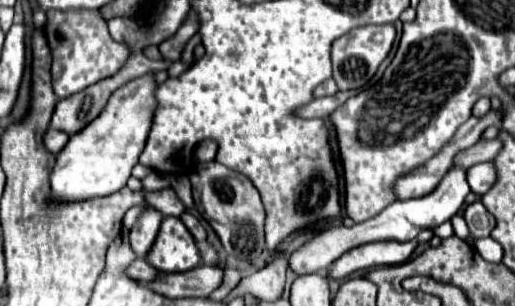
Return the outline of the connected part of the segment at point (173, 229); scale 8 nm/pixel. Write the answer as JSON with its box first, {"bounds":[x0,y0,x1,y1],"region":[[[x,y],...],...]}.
{"bounds":[146,217,200,273],"region":[[[164,217],[156,243],[152,243],[152,251],[148,251],[146,259],[152,263],[152,267],[164,273],[188,271],[200,265],[194,237],[178,217]]]}

